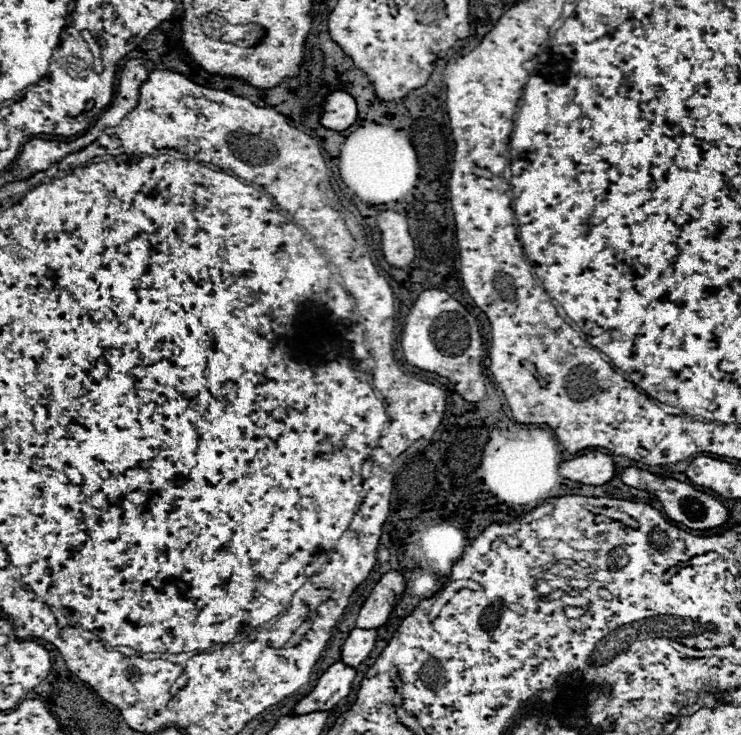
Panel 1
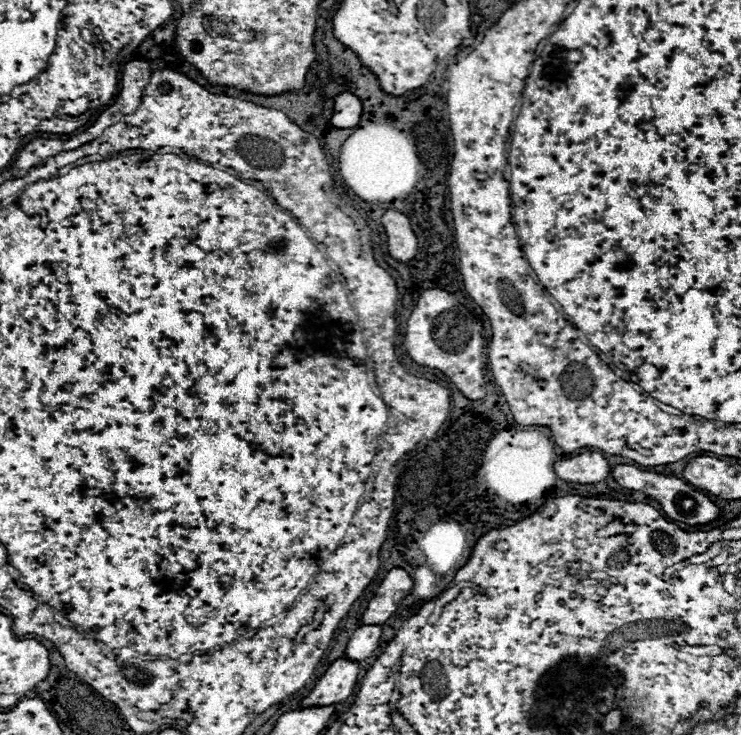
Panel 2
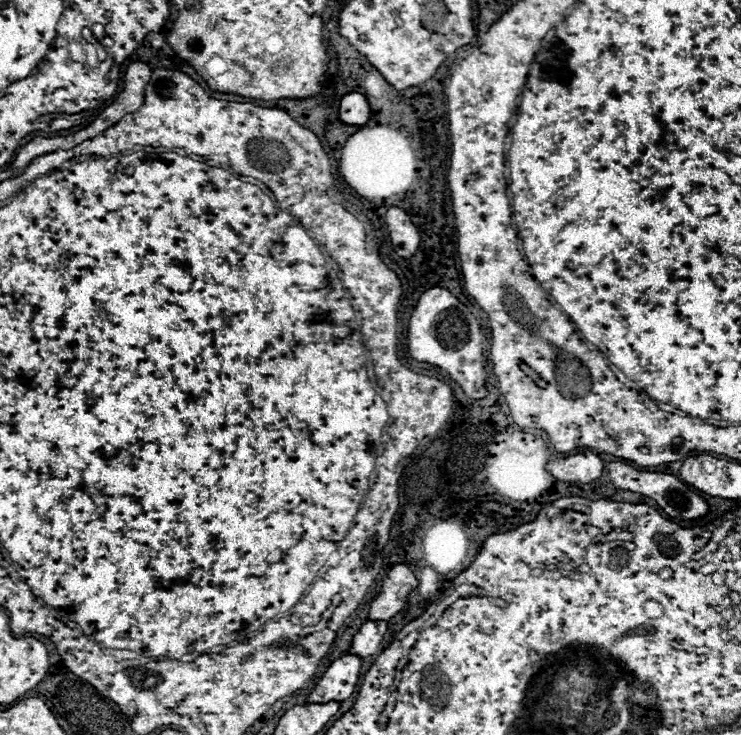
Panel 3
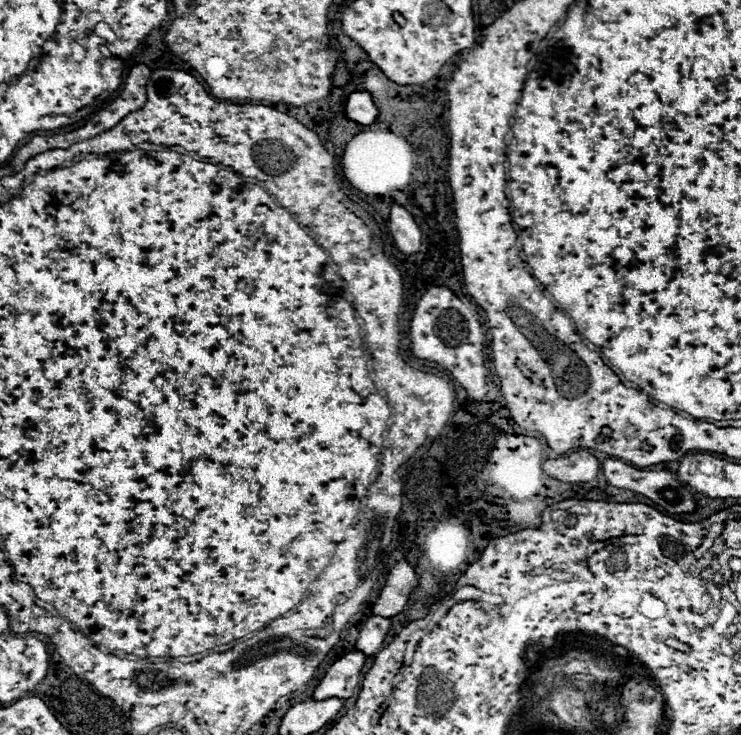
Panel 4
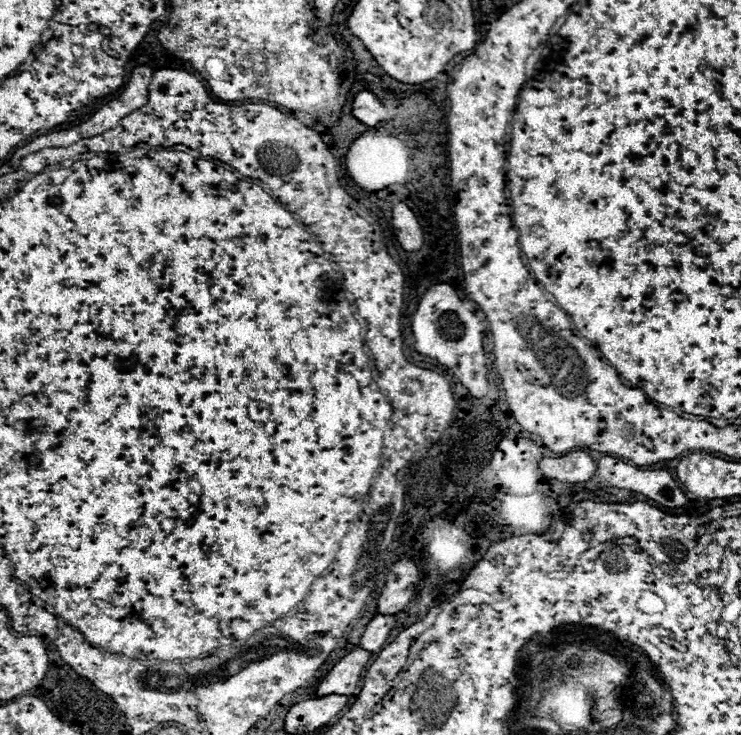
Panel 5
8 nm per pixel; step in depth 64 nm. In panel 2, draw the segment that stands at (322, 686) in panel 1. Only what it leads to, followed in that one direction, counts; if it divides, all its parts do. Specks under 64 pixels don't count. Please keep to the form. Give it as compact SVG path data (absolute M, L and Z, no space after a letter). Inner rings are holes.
M338 658L318 680L316 688L300 702L300 708L330 706L346 700L354 692L354 686L358 682L358 670L360 670L358 662Z

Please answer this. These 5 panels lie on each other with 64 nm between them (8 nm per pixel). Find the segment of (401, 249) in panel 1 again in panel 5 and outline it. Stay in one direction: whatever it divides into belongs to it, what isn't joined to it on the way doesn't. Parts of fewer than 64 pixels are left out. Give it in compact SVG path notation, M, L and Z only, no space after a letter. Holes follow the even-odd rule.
M400 202L392 208L392 226L394 226L394 234L400 242L400 246L406 252L414 252L414 250L422 248L422 244L424 244L422 226L420 226L416 214L404 202Z

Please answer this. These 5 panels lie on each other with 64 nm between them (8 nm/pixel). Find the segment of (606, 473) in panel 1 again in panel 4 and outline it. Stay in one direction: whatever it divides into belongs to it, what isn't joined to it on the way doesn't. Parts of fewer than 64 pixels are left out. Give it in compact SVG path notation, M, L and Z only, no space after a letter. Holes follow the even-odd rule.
M582 448L566 458L546 460L542 464L542 470L560 482L570 482L570 484L590 482L596 478L600 470L600 462L590 454L588 449Z

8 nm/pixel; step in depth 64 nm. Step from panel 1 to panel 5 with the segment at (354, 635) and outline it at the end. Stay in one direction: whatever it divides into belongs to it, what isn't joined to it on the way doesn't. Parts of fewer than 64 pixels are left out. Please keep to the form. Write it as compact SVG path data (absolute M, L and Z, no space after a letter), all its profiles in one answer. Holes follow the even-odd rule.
M376 614L370 620L370 624L366 626L366 630L360 638L360 646L364 650L368 650L370 654L378 654L384 648L386 640L388 640L388 634L394 628L394 624L396 624L394 614Z

